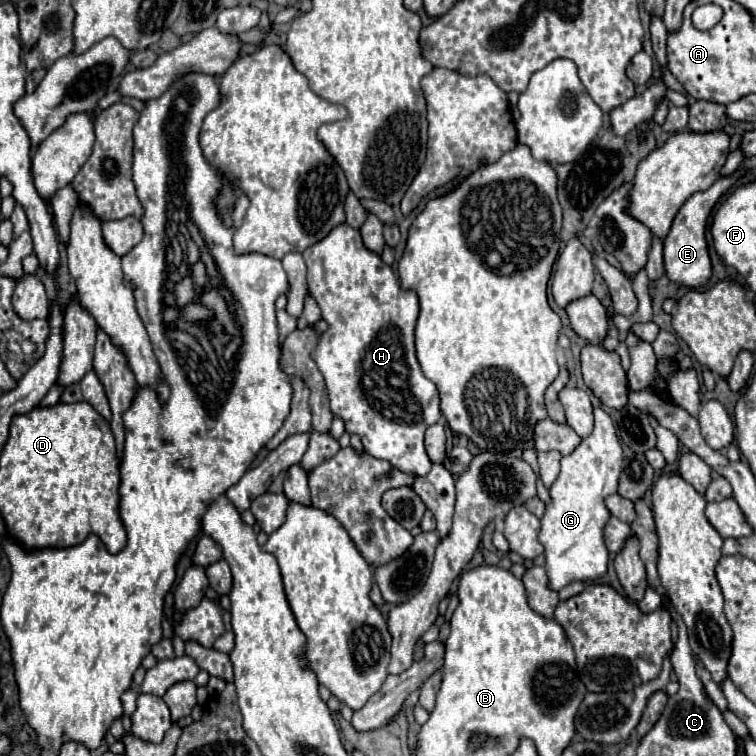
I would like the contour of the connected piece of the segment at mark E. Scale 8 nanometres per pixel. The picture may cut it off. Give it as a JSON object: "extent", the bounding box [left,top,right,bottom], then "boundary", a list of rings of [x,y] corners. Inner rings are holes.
{"extent":[664,170,744,288],"boundary":[[[736,170],[732,176],[720,176],[708,190],[704,192],[696,192],[692,194],[684,206],[680,208],[680,212],[674,218],[674,224],[670,228],[670,234],[664,238],[664,268],[670,280],[684,284],[684,286],[692,286],[692,288],[700,288],[710,280],[712,274],[712,262],[710,262],[710,254],[708,254],[708,242],[706,242],[706,226],[708,226],[708,216],[714,208],[714,204],[720,200],[720,196],[740,178],[744,176],[744,170]]]}

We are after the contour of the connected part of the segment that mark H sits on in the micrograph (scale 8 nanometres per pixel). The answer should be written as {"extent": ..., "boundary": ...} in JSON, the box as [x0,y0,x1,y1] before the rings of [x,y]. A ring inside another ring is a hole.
{"extent":[302,222,442,476],"boundary":[[[346,222],[330,230],[330,234],[322,238],[322,242],[306,248],[302,256],[308,266],[308,288],[322,308],[322,320],[330,324],[330,328],[322,334],[312,358],[324,374],[332,412],[344,420],[350,434],[358,434],[362,438],[362,446],[370,456],[388,460],[390,464],[414,476],[426,476],[432,462],[424,450],[424,432],[430,424],[442,418],[442,410],[436,384],[422,374],[416,360],[416,292],[404,290],[392,268],[382,262],[380,254],[368,250],[362,242],[360,232]]]}

